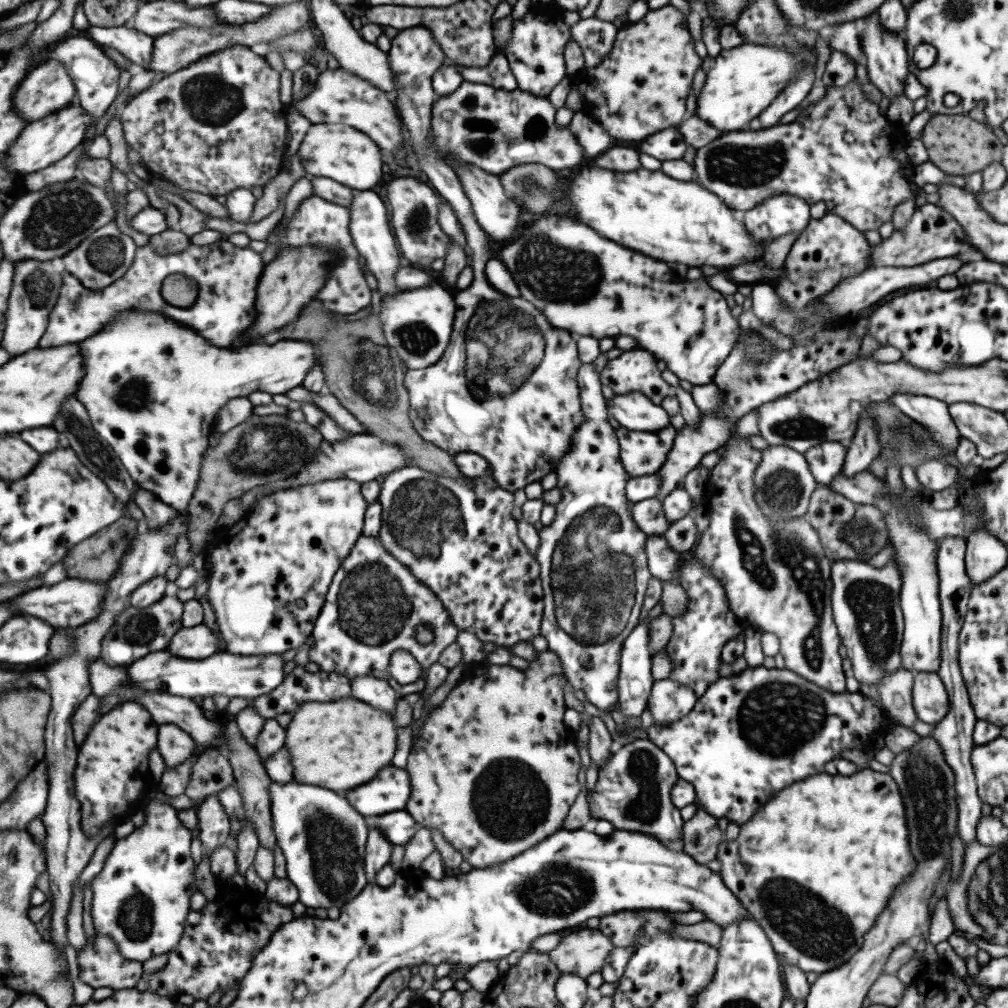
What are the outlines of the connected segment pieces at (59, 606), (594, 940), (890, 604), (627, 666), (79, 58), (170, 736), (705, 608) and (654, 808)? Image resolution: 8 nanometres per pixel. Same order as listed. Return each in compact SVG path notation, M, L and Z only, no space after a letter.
M65 578L54 585L41 586L10 599L14 610L31 614L57 627L81 626L102 613L102 600L108 591L106 582Z
M582 926L578 931L562 936L546 953L557 971L585 979L591 973L601 970L603 961L606 961L613 947L598 929Z
M837 559L830 563L831 600L829 601L841 644L846 648L846 657L851 661L851 672L859 685L865 683L877 688L880 678L901 667L899 647L902 641L902 612L900 611L900 570L892 560L876 569L858 560Z
M648 623L636 624L622 642L616 684L617 701L619 701L617 709L627 719L640 718L641 712L646 707L651 685L654 683L650 673L651 657L648 649Z
M80 35L68 36L55 43L42 55L42 60L47 59L61 60L66 65L67 72L73 77L78 89L76 101L92 116L92 123L86 132L86 140L92 140L97 130L97 122L107 114L111 102L115 102L119 94L119 66L105 56L103 49L95 40Z
M163 724L159 730L159 752L165 758L165 769L175 768L187 760L193 762L199 756L195 754L195 742L196 740L178 725Z
M692 553L685 554L678 566L678 585L685 591L688 603L679 616L670 617L671 636L664 646L667 658L672 662L672 671L668 678L687 687L692 687L697 680L704 680L709 685L719 677L717 672L719 672L719 665L722 662L720 652L723 645L736 634L740 634L744 629L744 624L729 610L719 579L708 573L708 570L698 563Z
M648 739L623 745L611 754L598 771L591 797L586 795L590 818L607 820L615 830L637 832L667 844L669 850L682 850L682 825L679 809L670 799L671 787L678 775L669 758Z

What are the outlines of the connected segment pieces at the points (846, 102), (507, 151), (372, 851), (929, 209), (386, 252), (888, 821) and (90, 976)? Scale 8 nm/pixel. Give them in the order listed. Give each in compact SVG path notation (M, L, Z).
M854 76L845 86L825 86L824 97L801 109L789 123L761 130L727 132L707 146L697 148L693 160L697 180L731 210L745 212L757 207L766 198L779 194L795 195L808 206L825 203L827 211L839 216L857 231L877 230L884 222L891 222L896 204L915 199L917 186L912 181L915 165L903 151L907 137L896 123L879 113L877 102L866 99L859 81Z
M464 80L460 87L447 96L435 97L430 110L430 138L438 157L451 168L461 165L473 165L492 175L499 176L508 168L525 164L539 163L553 170L565 170L579 166L584 150L571 134L567 125L557 126L554 121L556 108L547 98L533 96L528 92L515 89L507 92L486 84L477 84Z
M371 829L366 848L366 873L369 882L373 885L377 882L377 874L384 869L384 866L391 862L393 843L379 829Z
M925 203L919 206L919 210L911 213L911 218L903 226L903 230L894 229L889 238L883 238L877 246L873 246L868 260L871 266L914 267L938 258L955 257L967 247L969 244L965 232L951 214L934 204Z
M357 189L349 208L351 208L351 232L354 234L355 245L358 246L359 253L362 254L366 260L365 263L377 279L379 293L381 296L390 297L405 292L401 287L397 287L397 272L401 272L403 267L401 266L403 256L401 258L399 253L401 250L397 248L399 244L395 239L391 222L389 224L389 212L383 198L373 190L361 192Z
M859 769L849 776L829 776L815 774L801 782L795 782L789 788L783 788L775 798L771 798L765 806L759 807L747 823L739 825L739 834L731 842L723 841L718 844L716 858L720 864L719 876L723 884L734 893L735 898L742 904L746 914L750 916L765 933L775 954L779 959L799 968L801 972L814 972L821 975L842 966L847 959L857 952L863 944L863 932L867 932L882 914L893 888L901 884L916 869L916 860L909 852L907 842L907 826L905 826L905 811L901 795L895 781L888 773L874 772L871 769Z
M98 930L94 940L88 939L77 960L80 980L93 989L103 986L113 991L131 989L143 977L143 964L127 960L119 945Z

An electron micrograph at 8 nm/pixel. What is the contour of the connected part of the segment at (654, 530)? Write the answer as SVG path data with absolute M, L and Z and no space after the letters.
M647 498L630 506L630 515L637 528L646 535L661 535L667 530L669 522L662 511L662 501Z

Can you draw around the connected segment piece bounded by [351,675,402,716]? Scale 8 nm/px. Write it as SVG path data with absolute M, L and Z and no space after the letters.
M359 675L357 679L353 679L351 689L353 689L353 698L369 702L371 706L375 706L391 716L397 710L397 701L402 698L387 680L371 675Z

